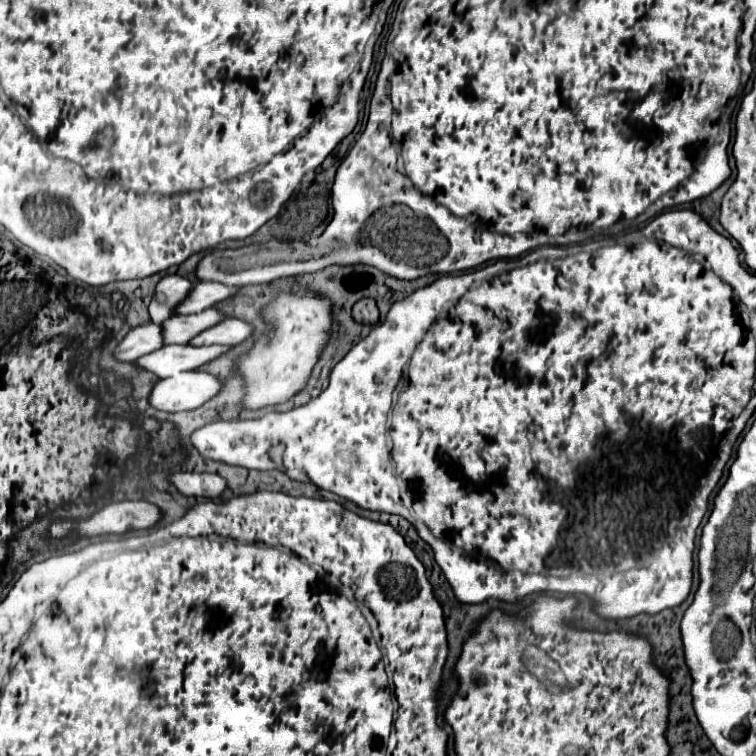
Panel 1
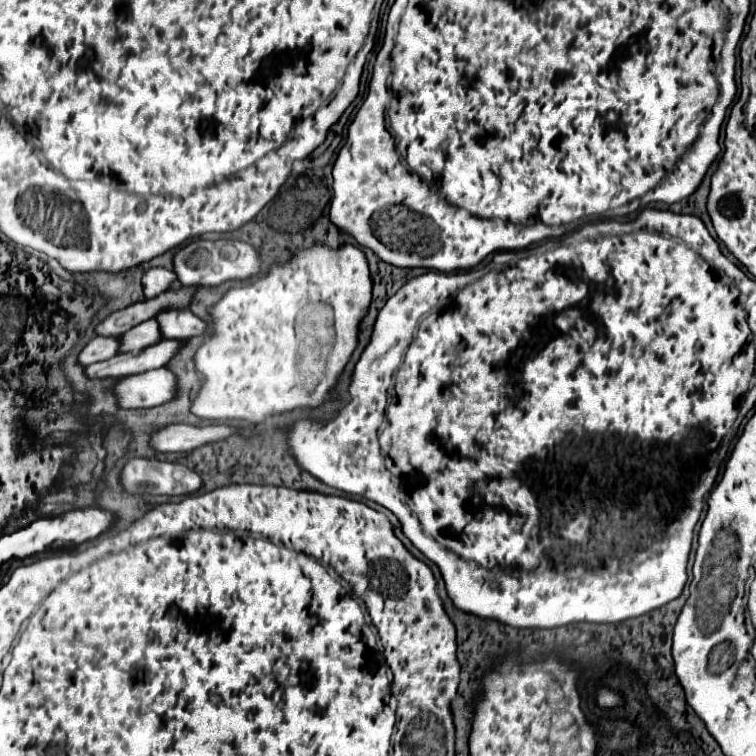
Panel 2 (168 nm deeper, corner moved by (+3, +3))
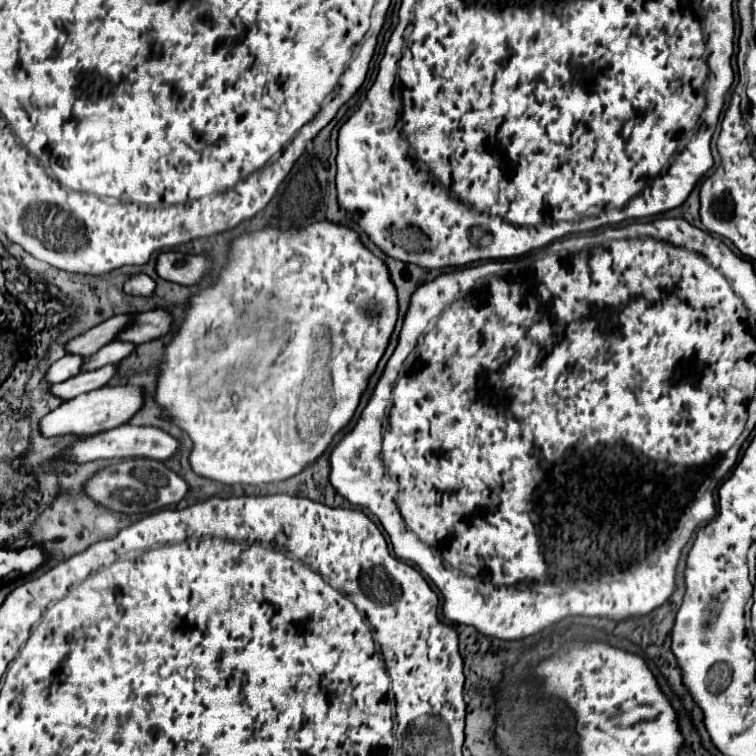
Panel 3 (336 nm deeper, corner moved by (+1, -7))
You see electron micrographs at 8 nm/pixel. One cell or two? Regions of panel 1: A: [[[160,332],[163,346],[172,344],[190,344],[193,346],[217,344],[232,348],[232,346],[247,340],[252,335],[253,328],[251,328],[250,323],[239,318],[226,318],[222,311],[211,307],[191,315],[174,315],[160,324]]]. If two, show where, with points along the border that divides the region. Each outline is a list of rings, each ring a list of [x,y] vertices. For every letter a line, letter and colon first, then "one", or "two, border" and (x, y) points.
A: two, border (226, 318), (198, 332), (189, 341), (190, 343)

